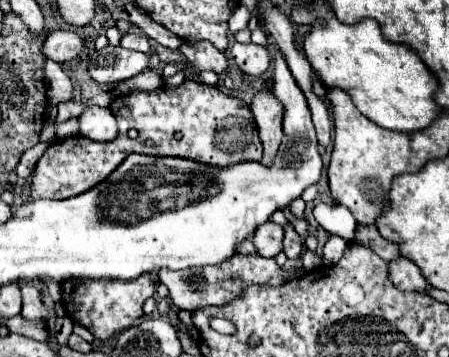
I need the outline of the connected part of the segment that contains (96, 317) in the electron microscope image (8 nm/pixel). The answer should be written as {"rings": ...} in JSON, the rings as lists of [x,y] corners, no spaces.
{"rings":[[[150,274],[140,276],[140,280],[96,280],[96,284],[88,284],[88,280],[66,280],[62,284],[62,302],[68,314],[82,326],[86,326],[96,338],[106,340],[124,328],[130,328],[144,316],[144,302],[154,294],[154,284]]]}

